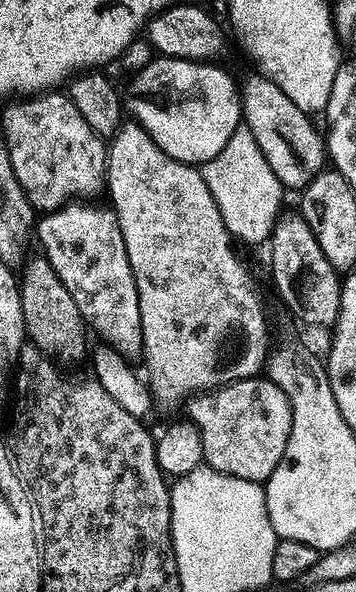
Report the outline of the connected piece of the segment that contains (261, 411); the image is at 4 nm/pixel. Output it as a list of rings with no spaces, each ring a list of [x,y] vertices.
[[[269,378],[233,380],[213,394],[195,395],[189,404],[189,419],[201,431],[202,455],[209,467],[259,482],[265,482],[276,470],[290,433],[290,404]]]

